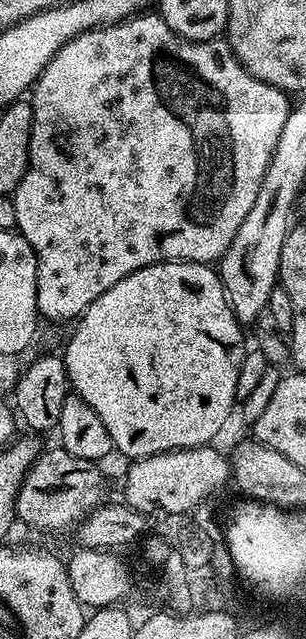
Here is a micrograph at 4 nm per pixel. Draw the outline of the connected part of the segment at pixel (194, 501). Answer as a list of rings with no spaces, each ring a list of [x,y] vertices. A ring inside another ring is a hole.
[[[211,444],[195,446],[132,461],[127,470],[126,505],[146,514],[155,509],[164,510],[167,514],[187,514],[197,509],[232,481],[230,461],[215,448]]]

